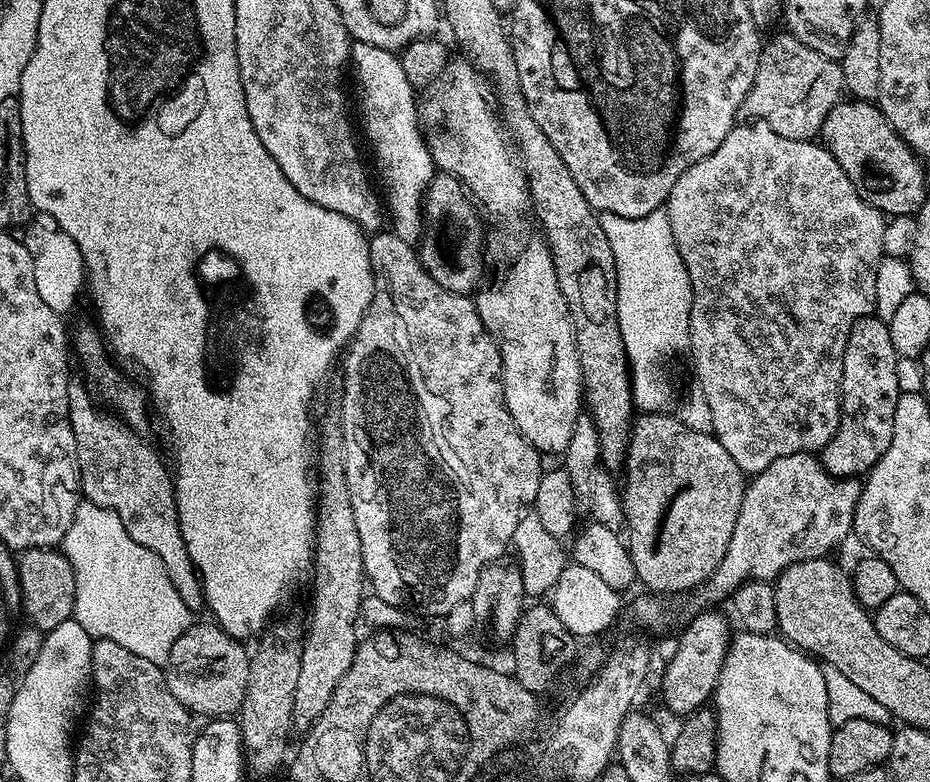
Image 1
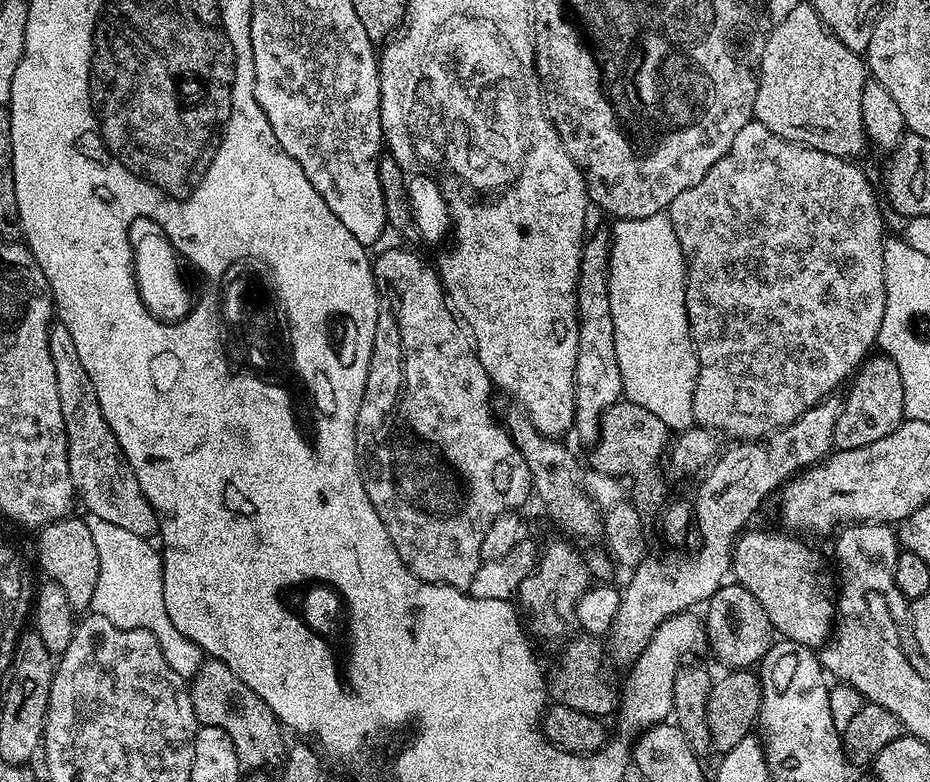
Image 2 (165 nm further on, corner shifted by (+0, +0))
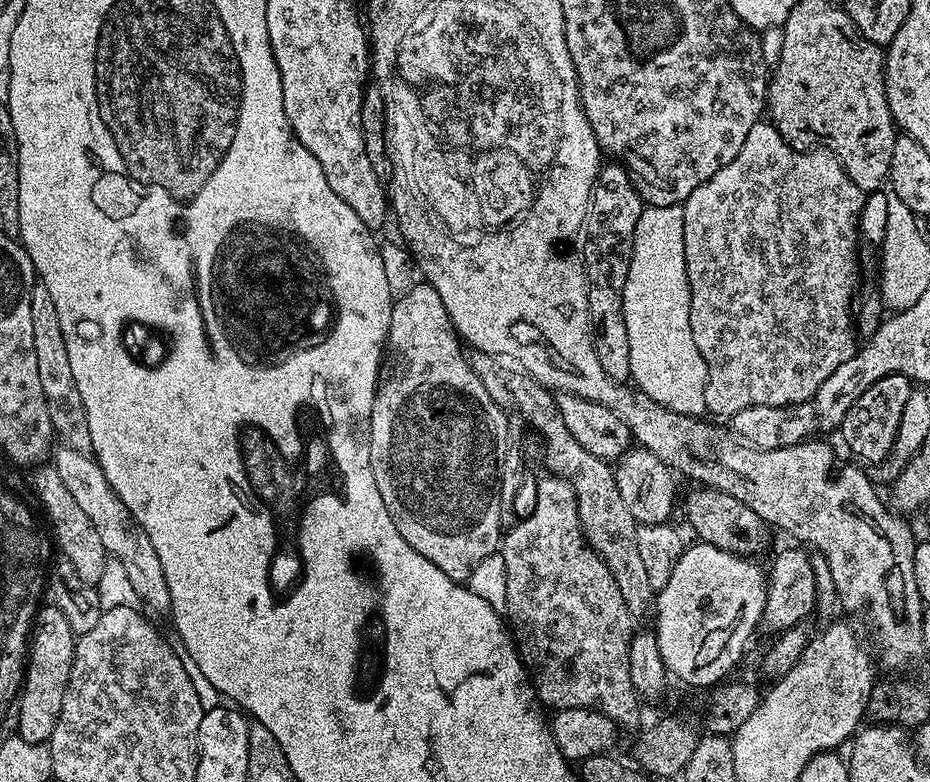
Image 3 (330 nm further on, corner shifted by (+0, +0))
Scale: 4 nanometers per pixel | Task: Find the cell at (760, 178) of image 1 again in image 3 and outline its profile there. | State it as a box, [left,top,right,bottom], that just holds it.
[682,122,866,418]

